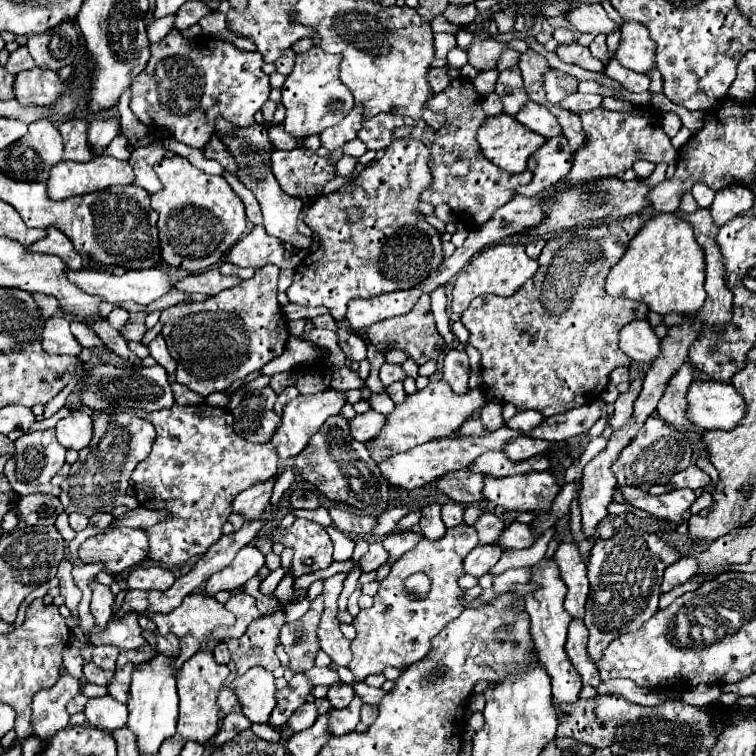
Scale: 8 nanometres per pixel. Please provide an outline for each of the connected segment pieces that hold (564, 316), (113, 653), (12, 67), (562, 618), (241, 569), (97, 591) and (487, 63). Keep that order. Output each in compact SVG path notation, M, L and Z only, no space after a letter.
M640 213L604 225L558 231L546 241L540 253L540 269L532 281L526 281L512 297L484 295L470 303L462 313L462 325L470 331L468 343L482 355L482 391L488 401L514 403L520 411L538 409L550 417L596 401L608 387L610 373L616 367L630 367L632 359L618 347L618 331L628 321L644 319L650 309L644 303L610 297L604 291L604 279L648 219L652 219L650 213Z
M94 647L94 665L100 669L116 669L116 657L118 657L116 647Z
M20 45L14 53L10 53L10 59L6 63L6 69L12 75L16 75L20 71L26 71L26 69L34 69L34 67L36 67L36 63L32 61L32 55L28 53L26 45Z
M542 561L534 567L534 581L538 581L542 585L540 591L536 591L534 595L526 597L526 613L530 615L530 633L536 645L536 655L542 661L542 665L546 667L548 675L552 677L552 695L554 695L554 703L556 705L566 705L566 703L574 703L580 699L580 689L582 689L582 681L578 671L574 669L574 665L570 663L566 651L564 651L564 643L566 643L566 633L568 633L568 625L570 625L570 615L564 611L564 595L566 595L566 585L560 581L560 573L558 573L558 565L554 561Z
M246 545L238 551L236 559L228 567L210 575L204 589L208 595L216 595L218 591L224 591L224 589L226 591L238 589L250 577L254 577L262 565L264 565L264 555L260 553L260 549L254 545Z
M92 581L90 587L94 591L92 603L90 603L90 611L92 611L94 619L96 619L96 625L104 627L112 617L112 605L114 605L116 595L106 585L100 585L96 581Z
M474 39L470 49L468 49L468 63L478 69L478 71L488 71L488 69L496 69L500 53L508 51L506 43L500 41L482 41L482 39Z

